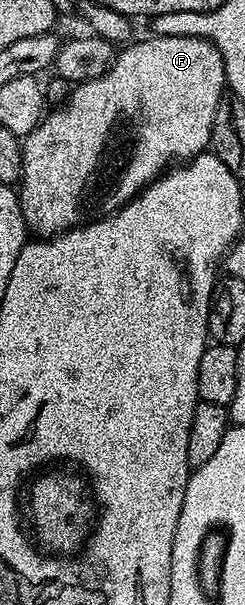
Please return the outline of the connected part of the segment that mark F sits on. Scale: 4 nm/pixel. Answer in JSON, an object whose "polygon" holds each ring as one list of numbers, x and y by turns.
{"polygon":[[149,36,149,41,136,41,133,45,121,48,116,54,116,60,112,62,106,72,98,75,98,79,79,82,76,89,68,97,68,102,61,109,56,109,47,114,36,130,28,137,23,138,24,173,18,182,18,196,20,210,24,216,25,226,32,229,36,235,55,235,65,233,68,229,74,229,85,219,99,219,121,209,125,203,131,201,142,192,146,186,157,177,161,176,169,167,177,163,187,163,199,153,205,152,212,144,212,126,216,124,216,112,220,102,226,93,224,79,224,64,218,47,207,41,204,37,157,37]]}

